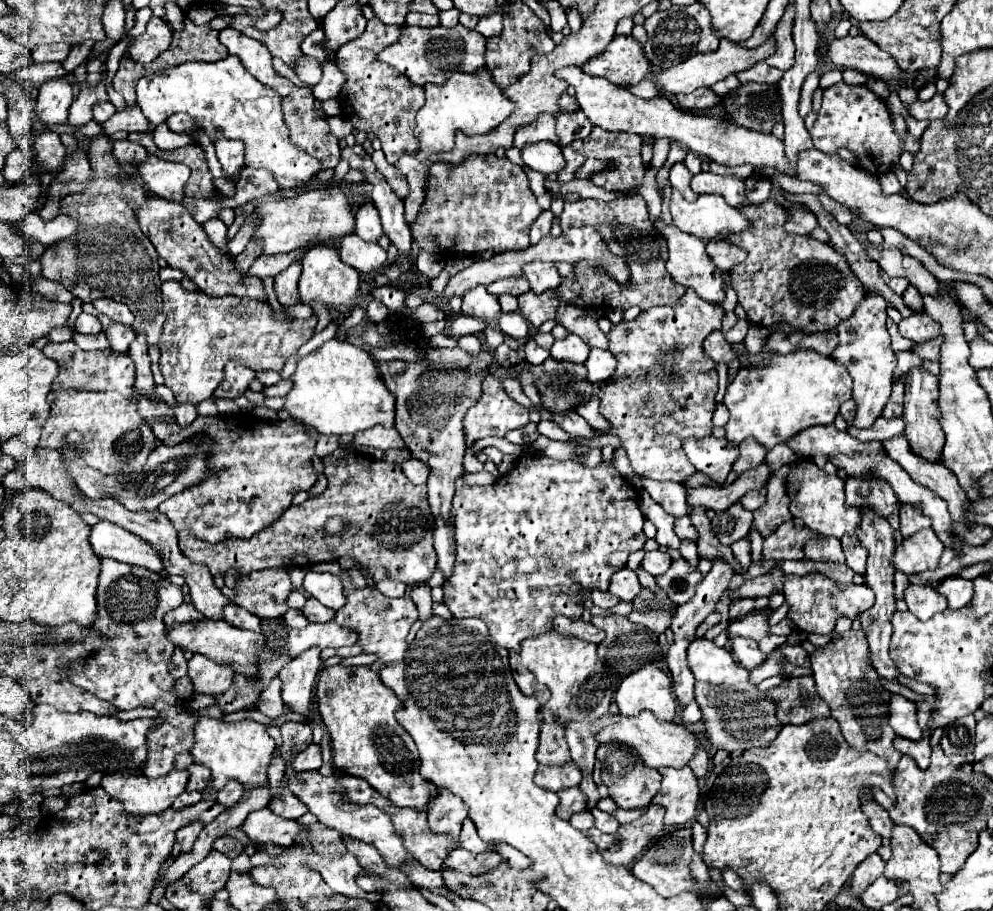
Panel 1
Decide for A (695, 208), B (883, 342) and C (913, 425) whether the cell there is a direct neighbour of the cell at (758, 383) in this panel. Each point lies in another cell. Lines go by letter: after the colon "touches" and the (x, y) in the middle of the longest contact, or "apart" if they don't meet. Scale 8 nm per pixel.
A: apart
B: touches (848, 373)
C: apart

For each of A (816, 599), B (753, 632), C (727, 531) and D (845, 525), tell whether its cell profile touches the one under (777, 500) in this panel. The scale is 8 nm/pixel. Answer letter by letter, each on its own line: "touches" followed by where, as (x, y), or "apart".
A: apart
B: apart
C: touches (752, 520)
D: touches (789, 509)

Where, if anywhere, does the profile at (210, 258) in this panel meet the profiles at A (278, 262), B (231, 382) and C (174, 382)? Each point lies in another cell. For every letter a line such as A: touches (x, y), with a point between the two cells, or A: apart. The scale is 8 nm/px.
A: touches (253, 275)
B: apart
C: touches (230, 296)

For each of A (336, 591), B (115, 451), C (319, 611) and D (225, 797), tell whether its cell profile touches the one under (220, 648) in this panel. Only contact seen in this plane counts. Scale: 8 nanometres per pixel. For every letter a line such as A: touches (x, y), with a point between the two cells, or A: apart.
A: apart
B: apart
C: apart
D: apart

